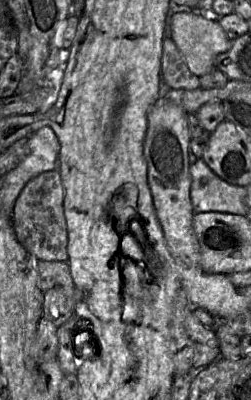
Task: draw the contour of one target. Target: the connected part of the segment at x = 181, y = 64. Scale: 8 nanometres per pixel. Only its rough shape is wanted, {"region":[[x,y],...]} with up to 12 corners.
{"region":[[171,37],[163,40],[162,81],[170,89],[200,88],[199,77]]}

